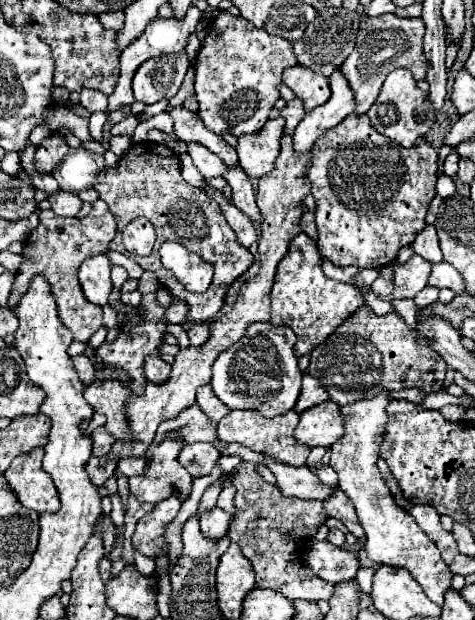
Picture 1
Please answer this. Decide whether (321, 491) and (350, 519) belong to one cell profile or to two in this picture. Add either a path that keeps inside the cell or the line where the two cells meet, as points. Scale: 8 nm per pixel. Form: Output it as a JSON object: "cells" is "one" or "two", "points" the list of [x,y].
{"cells":"two","points":[[323,501],[331,499],[332,494],[335,492],[335,487]]}

